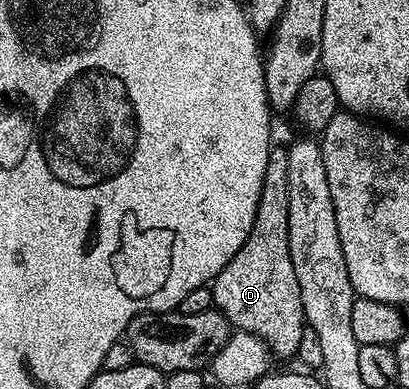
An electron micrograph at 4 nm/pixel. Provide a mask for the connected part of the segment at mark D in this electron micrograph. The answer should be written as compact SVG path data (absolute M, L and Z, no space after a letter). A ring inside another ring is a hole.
M272 147L269 162L265 166L265 178L261 186L261 194L257 202L257 214L253 218L253 226L249 230L249 238L229 258L229 262L220 270L209 287L214 307L227 319L232 329L241 332L253 332L266 342L272 357L291 356L303 344L305 321L303 319L303 303L301 302L301 286L297 282L297 274L293 274L293 258L289 258L289 170L287 169L287 148Z

